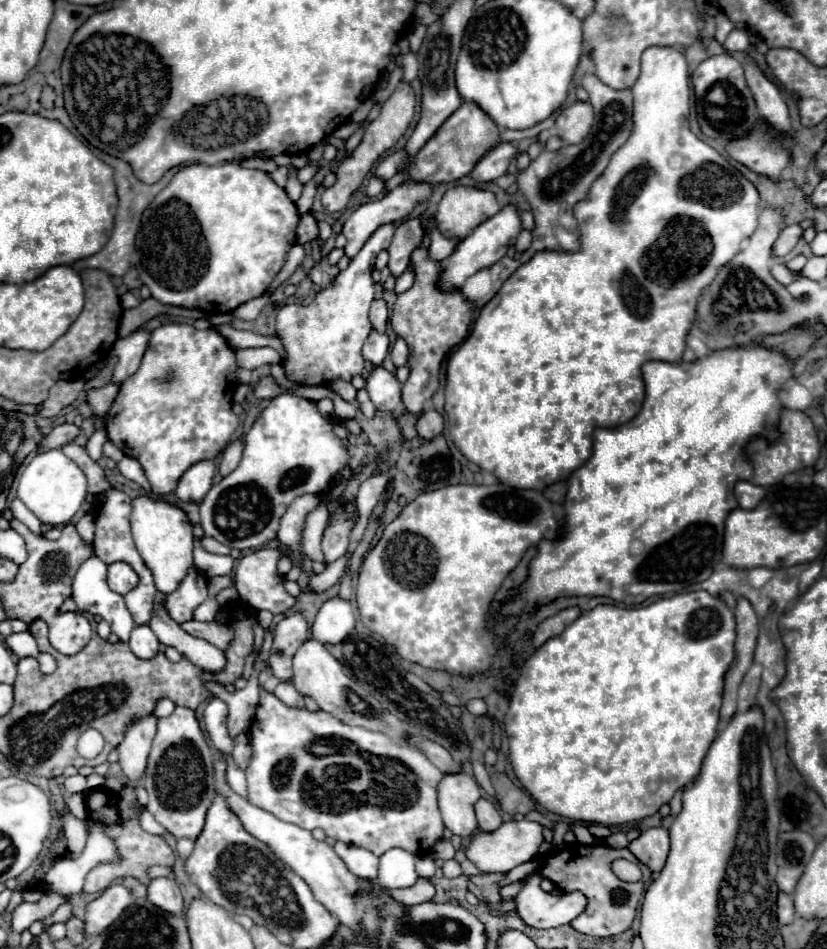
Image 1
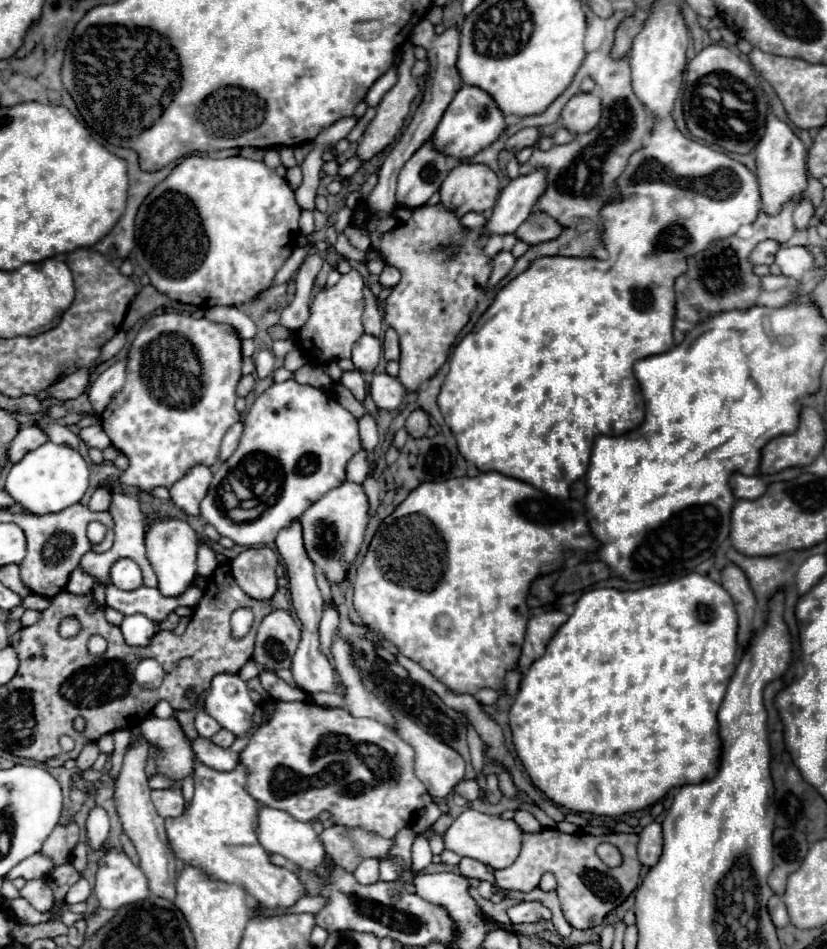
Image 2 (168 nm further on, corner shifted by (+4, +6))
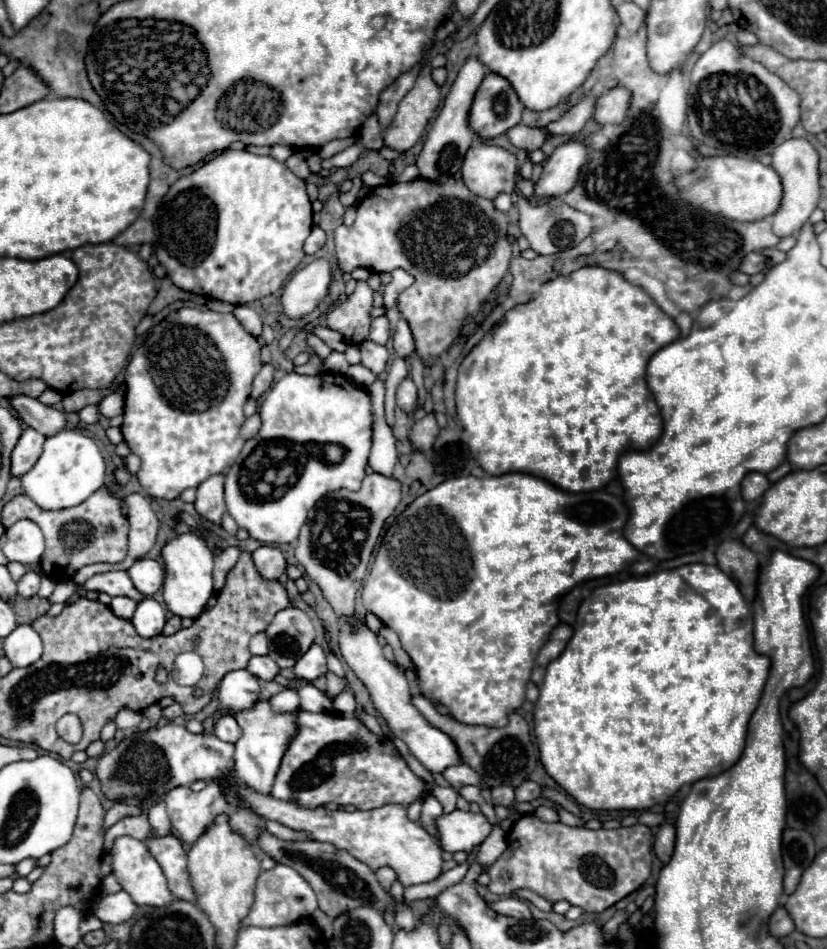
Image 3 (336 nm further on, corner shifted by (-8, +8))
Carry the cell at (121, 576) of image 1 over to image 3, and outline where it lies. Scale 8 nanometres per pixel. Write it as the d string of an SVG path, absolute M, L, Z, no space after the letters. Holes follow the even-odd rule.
M142 558L142 560L134 562L128 568L128 576L132 578L134 586L144 596L152 596L164 584L164 570L162 570L162 566L156 560L150 560L150 558Z

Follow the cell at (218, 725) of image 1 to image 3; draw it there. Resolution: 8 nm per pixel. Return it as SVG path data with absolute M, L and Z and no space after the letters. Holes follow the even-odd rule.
M232 716L220 718L214 726L214 734L224 742L236 742L240 738L240 728Z

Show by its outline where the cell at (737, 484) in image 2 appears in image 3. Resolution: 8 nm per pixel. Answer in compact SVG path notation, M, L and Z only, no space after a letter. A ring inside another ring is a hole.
M750 472L744 480L742 480L742 498L746 502L758 500L766 490L770 488L770 482L764 474L760 472Z

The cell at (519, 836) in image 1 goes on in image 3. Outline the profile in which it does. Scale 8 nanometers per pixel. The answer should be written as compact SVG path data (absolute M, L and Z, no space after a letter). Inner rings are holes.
M454 810L438 818L440 846L446 852L472 852L480 846L492 832L492 824L482 812L462 812Z

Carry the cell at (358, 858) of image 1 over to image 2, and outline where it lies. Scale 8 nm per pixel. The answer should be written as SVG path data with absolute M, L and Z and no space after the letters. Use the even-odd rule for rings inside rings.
M374 858L364 860L364 862L354 870L354 876L358 878L360 884L374 884L374 882L378 882L378 878L380 878L378 860L374 860Z

